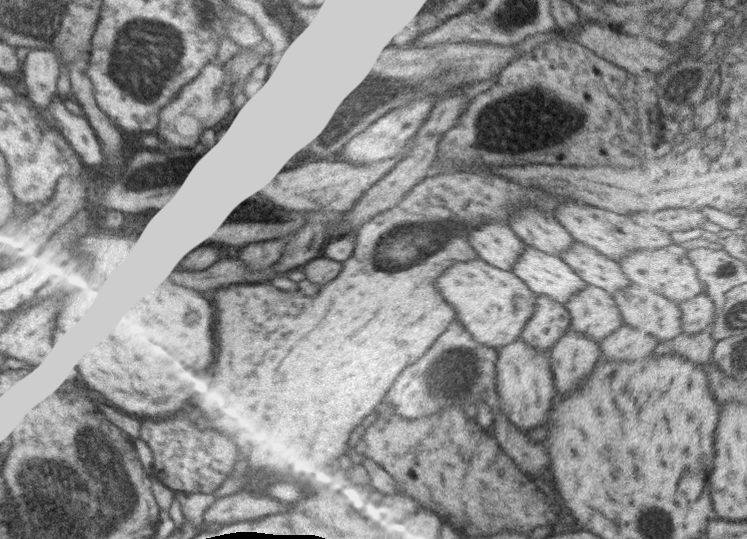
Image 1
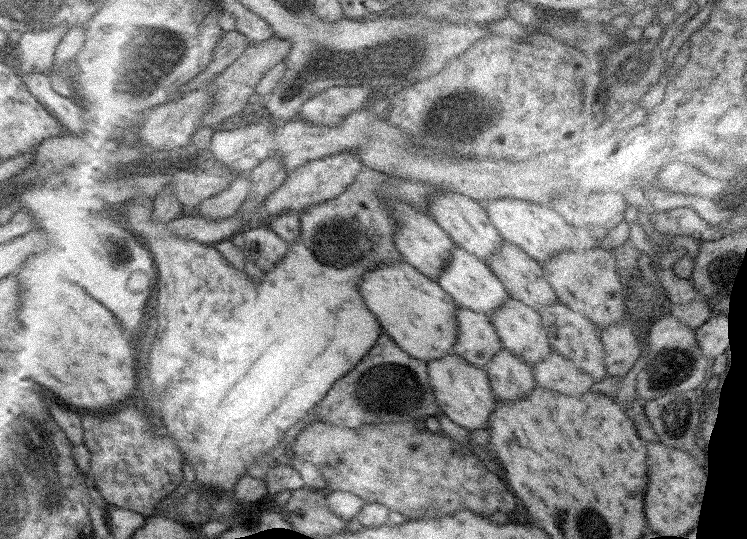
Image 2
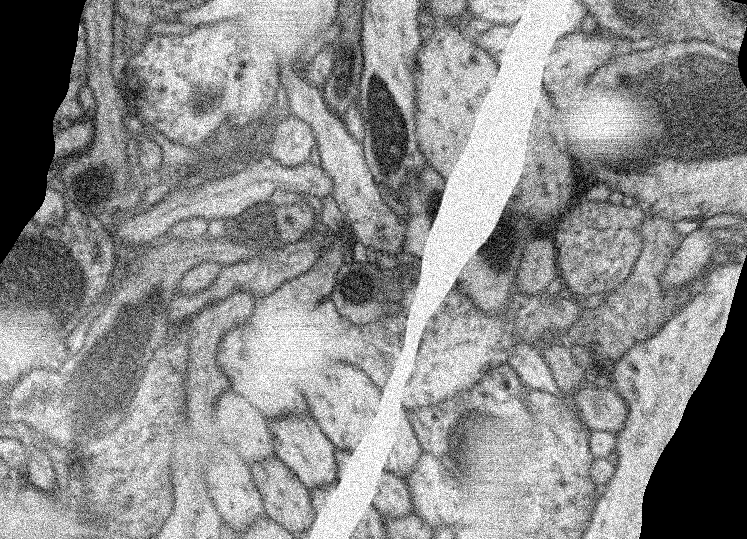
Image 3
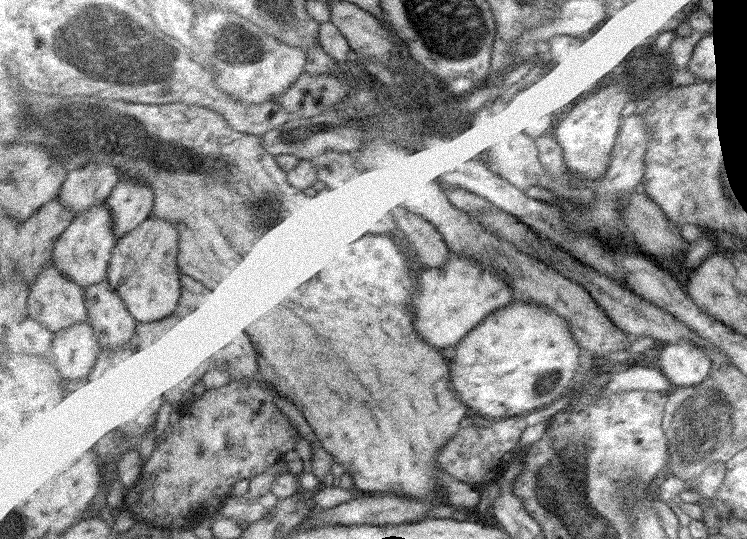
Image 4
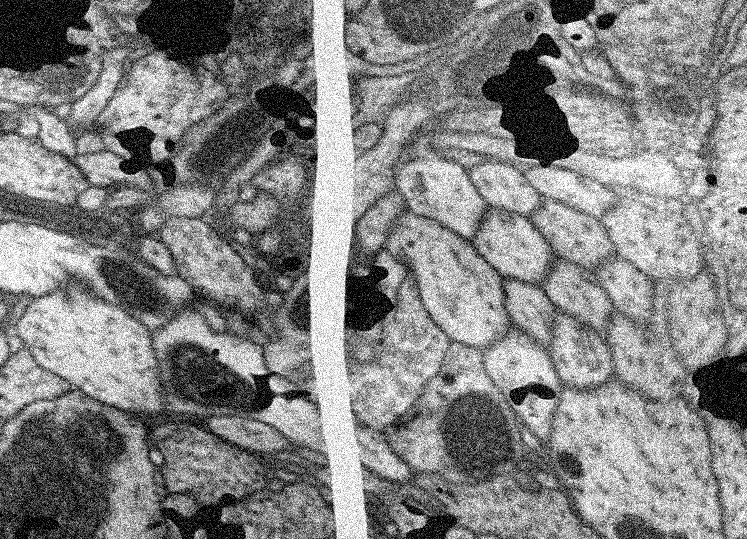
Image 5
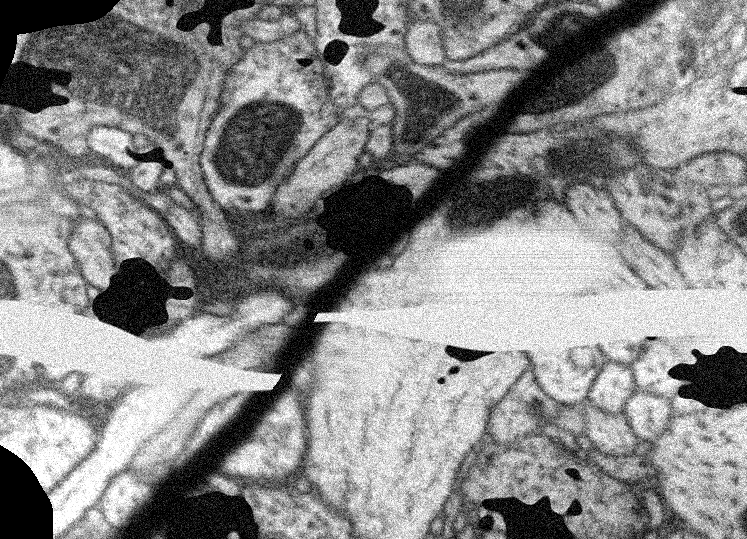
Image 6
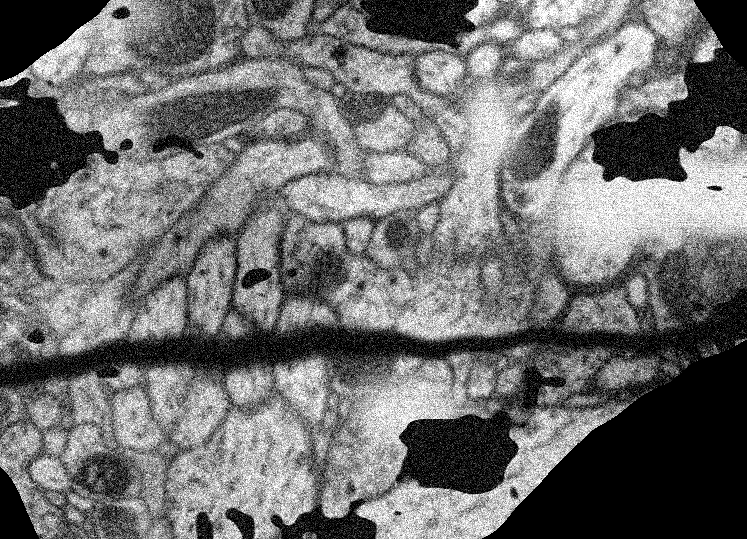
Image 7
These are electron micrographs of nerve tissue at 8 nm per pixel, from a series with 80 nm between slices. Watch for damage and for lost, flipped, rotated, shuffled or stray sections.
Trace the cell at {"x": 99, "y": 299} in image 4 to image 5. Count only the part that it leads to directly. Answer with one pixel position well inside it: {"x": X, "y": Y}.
{"x": 526, "y": 308}

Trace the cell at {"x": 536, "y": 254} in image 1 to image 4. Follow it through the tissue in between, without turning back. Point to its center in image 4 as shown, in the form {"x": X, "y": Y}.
{"x": 83, "y": 253}

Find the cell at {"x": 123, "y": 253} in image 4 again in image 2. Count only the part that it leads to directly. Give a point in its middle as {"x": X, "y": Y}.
{"x": 416, "y": 314}

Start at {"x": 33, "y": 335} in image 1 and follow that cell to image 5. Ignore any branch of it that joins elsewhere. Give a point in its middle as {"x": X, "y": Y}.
{"x": 19, "y": 382}

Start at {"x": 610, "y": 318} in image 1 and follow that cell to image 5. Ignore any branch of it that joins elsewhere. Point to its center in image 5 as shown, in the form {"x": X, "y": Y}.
{"x": 568, "y": 287}

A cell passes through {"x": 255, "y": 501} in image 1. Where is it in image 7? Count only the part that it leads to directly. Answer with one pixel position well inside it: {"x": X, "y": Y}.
{"x": 617, "y": 374}

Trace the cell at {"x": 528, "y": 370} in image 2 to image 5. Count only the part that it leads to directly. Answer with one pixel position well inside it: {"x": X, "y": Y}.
{"x": 578, "y": 355}

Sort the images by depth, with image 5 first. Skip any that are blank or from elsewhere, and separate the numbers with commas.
5, 3, 7, 2, 1, 6, 4

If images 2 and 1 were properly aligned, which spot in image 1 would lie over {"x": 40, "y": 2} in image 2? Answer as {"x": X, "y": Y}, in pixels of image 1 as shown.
{"x": 41, "y": 14}

